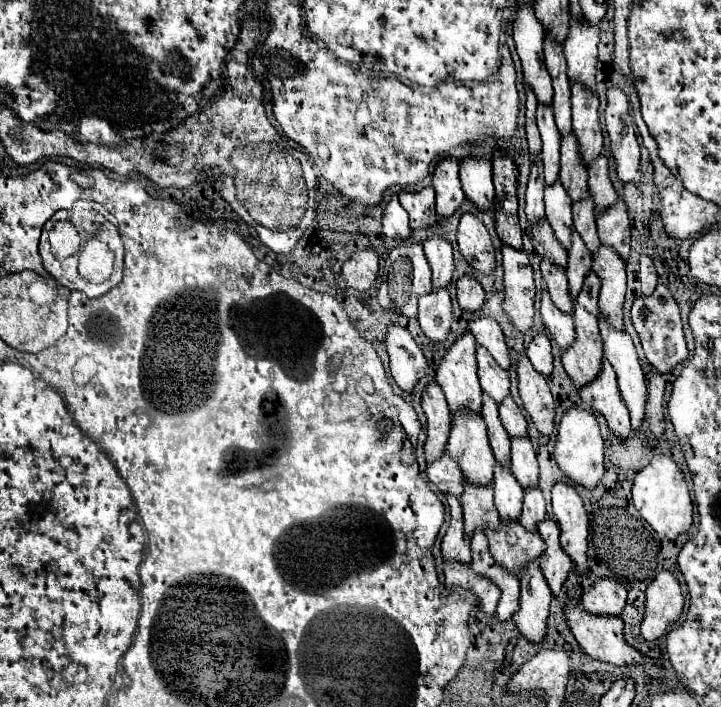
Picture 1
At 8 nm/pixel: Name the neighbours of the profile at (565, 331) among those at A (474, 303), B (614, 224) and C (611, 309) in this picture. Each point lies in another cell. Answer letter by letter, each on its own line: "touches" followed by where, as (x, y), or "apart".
A: apart
B: apart
C: apart

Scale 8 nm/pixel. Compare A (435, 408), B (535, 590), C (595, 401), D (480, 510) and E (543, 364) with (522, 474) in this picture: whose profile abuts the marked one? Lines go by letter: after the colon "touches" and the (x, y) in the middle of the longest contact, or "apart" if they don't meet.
A: apart
B: apart
C: apart
D: apart
E: apart

